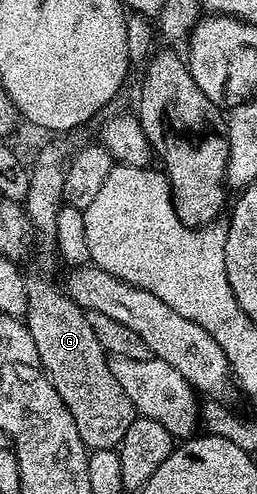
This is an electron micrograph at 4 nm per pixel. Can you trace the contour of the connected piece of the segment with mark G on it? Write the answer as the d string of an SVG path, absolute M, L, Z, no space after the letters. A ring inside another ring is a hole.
M29 273L24 283L28 331L34 336L42 368L48 373L58 396L62 396L62 404L66 404L70 416L74 416L74 424L78 424L78 436L82 436L85 446L92 452L119 447L137 412L118 380L114 380L114 372L108 367L109 355L98 336L94 336L86 311L44 274Z

